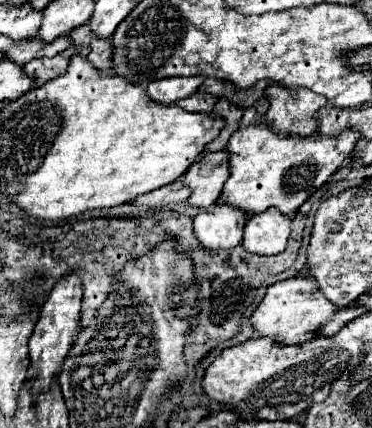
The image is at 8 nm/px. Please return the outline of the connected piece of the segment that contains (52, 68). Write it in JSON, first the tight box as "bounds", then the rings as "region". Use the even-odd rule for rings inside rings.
{"bounds":[24,46,81,87],"region":[[[72,46],[70,49],[62,51],[60,55],[56,55],[56,57],[32,59],[32,61],[26,63],[24,71],[26,71],[26,75],[32,75],[32,77],[36,79],[36,87],[40,87],[40,85],[44,85],[46,81],[52,81],[52,79],[60,77],[60,75],[66,71],[66,67],[68,67],[70,57],[79,53],[81,49],[81,46]]]}

